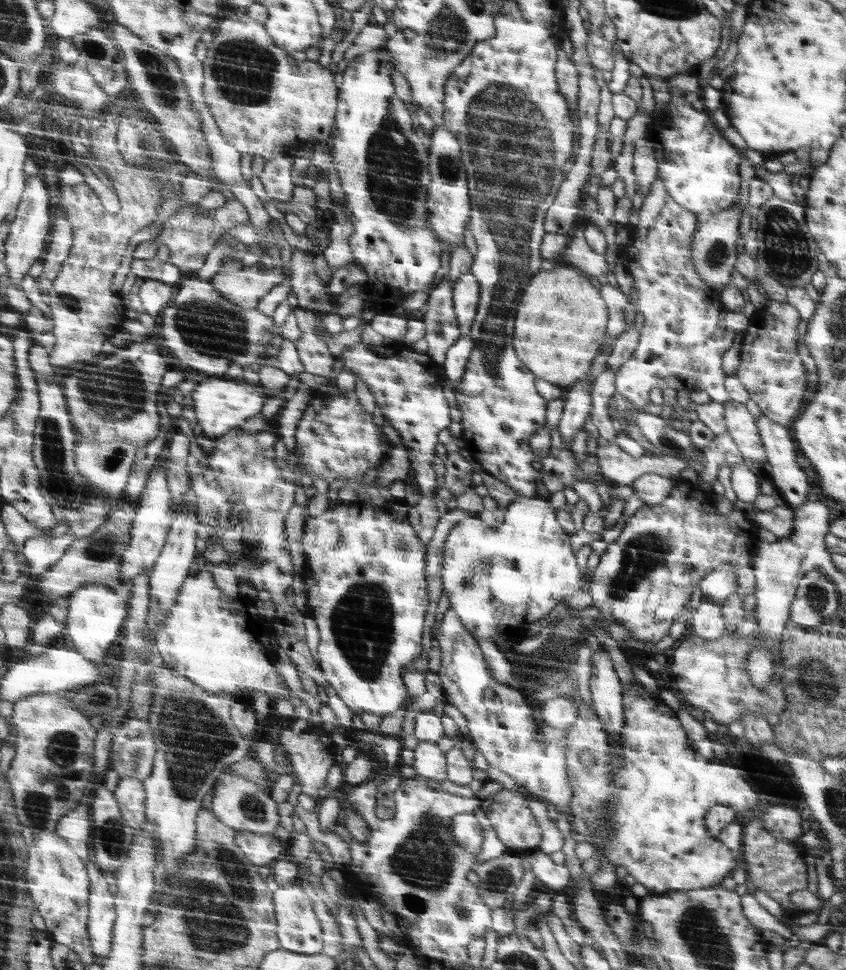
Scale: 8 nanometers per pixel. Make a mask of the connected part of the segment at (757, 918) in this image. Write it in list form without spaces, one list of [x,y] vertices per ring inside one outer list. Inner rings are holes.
[[[746,893],[742,896],[742,912],[754,926],[762,928],[762,930],[773,930],[780,934],[786,940],[786,946],[795,943],[792,931],[780,924],[778,918],[760,906],[753,894]]]

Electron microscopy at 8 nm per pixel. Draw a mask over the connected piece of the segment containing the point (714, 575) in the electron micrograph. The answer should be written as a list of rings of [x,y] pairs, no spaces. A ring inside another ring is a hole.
[[[731,564],[719,566],[703,578],[700,584],[702,597],[710,597],[716,605],[722,607],[724,602],[738,590],[735,570]]]

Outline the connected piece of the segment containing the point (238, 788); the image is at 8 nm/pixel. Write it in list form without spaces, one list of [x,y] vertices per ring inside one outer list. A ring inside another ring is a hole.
[[[226,771],[220,777],[214,788],[212,802],[217,818],[237,831],[273,834],[278,826],[278,820],[280,820],[274,800],[270,800],[262,790],[258,790],[256,783],[248,782],[246,778],[234,775],[230,771]]]

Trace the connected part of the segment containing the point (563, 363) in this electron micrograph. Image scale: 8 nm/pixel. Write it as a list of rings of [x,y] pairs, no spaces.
[[[566,264],[552,270],[542,270],[528,283],[520,299],[515,318],[514,344],[516,352],[524,356],[524,364],[538,379],[570,387],[584,378],[596,358],[604,336],[609,314],[600,292],[590,284],[580,270]]]

